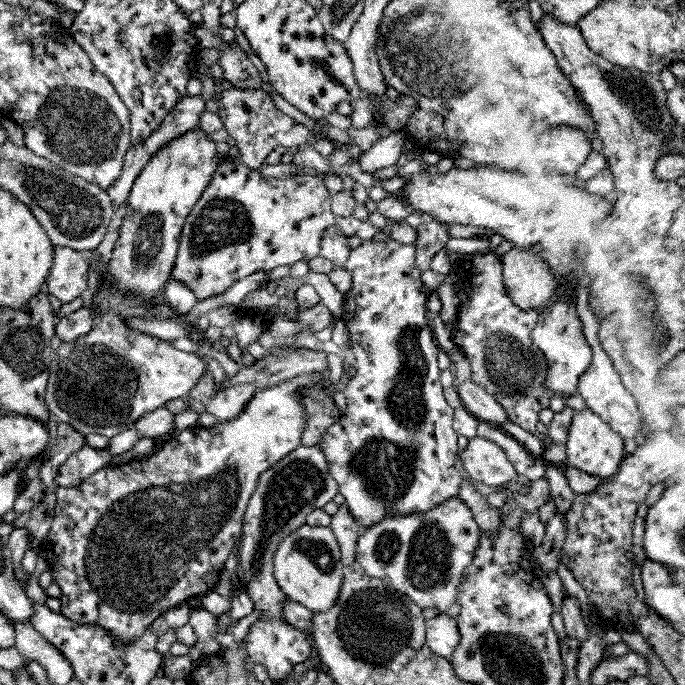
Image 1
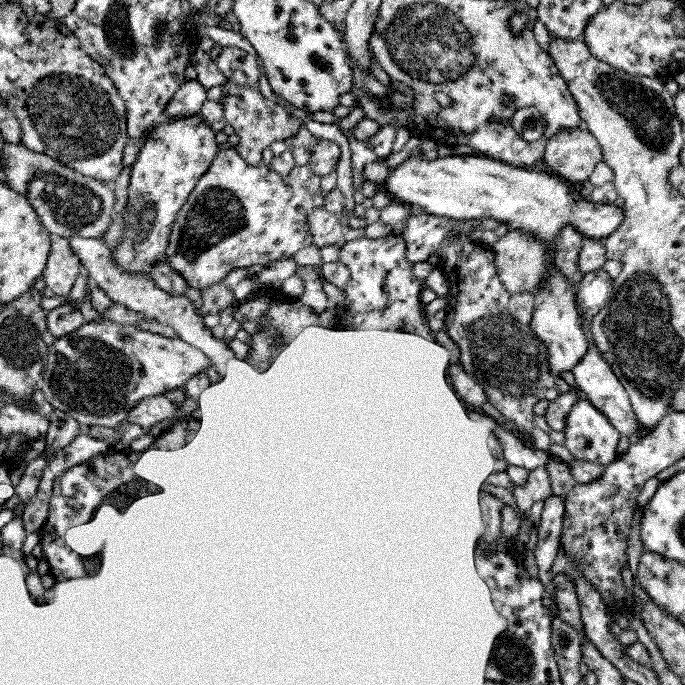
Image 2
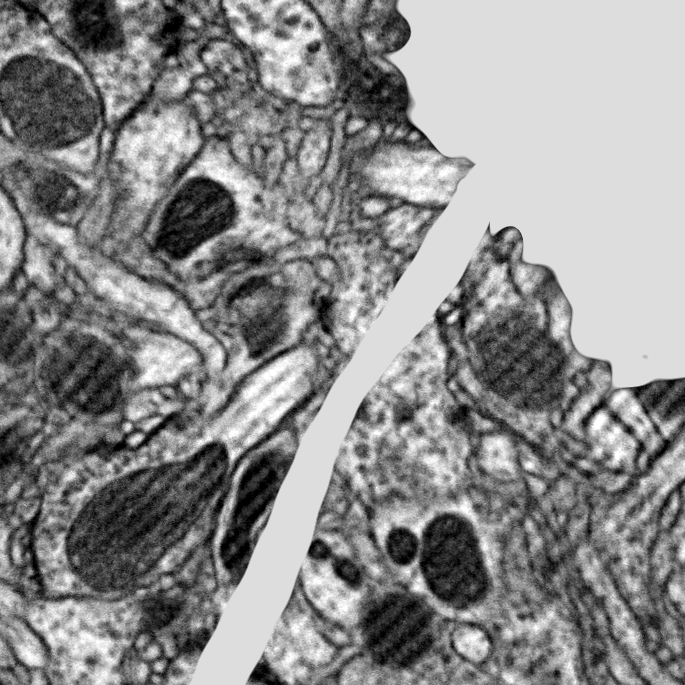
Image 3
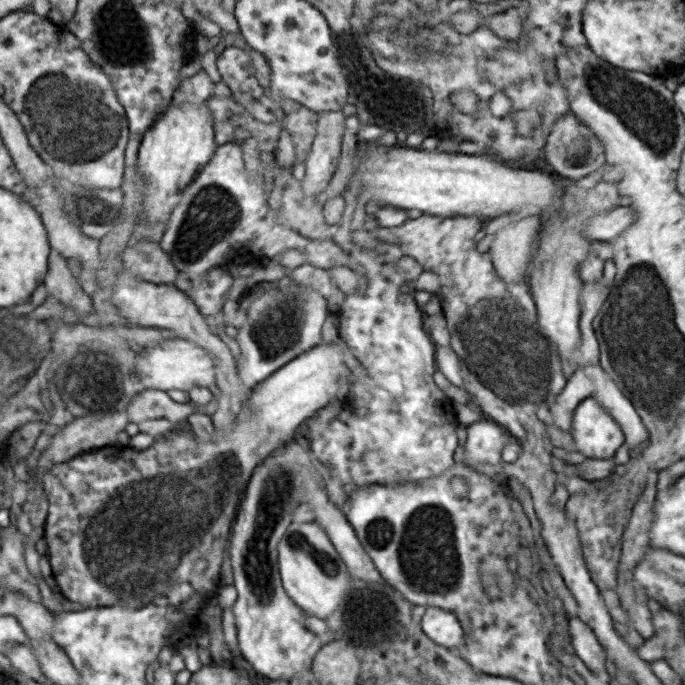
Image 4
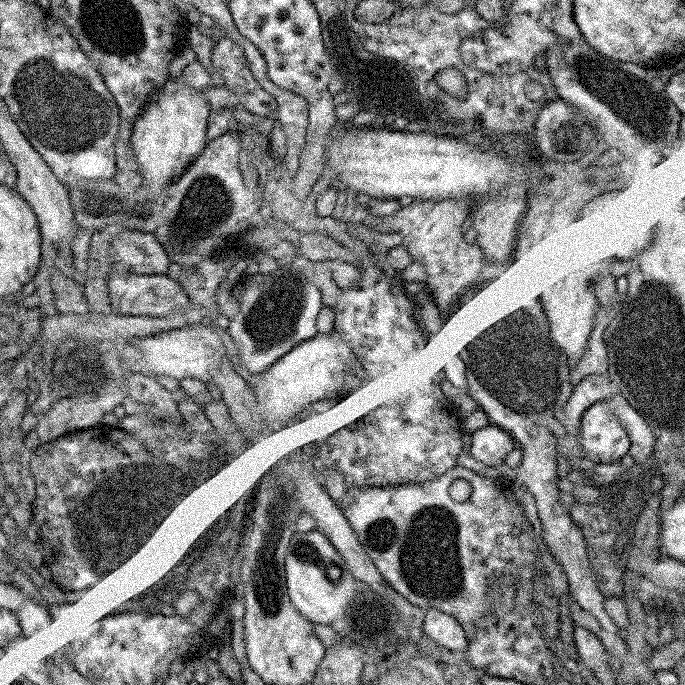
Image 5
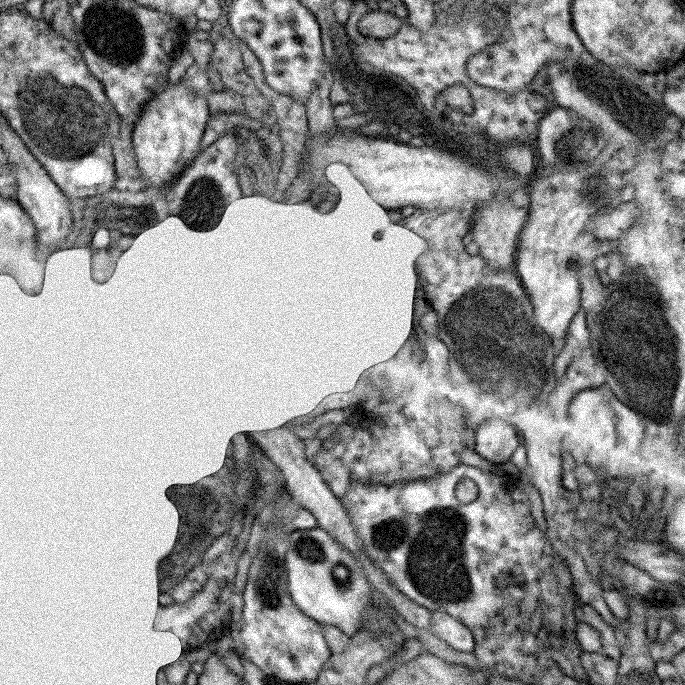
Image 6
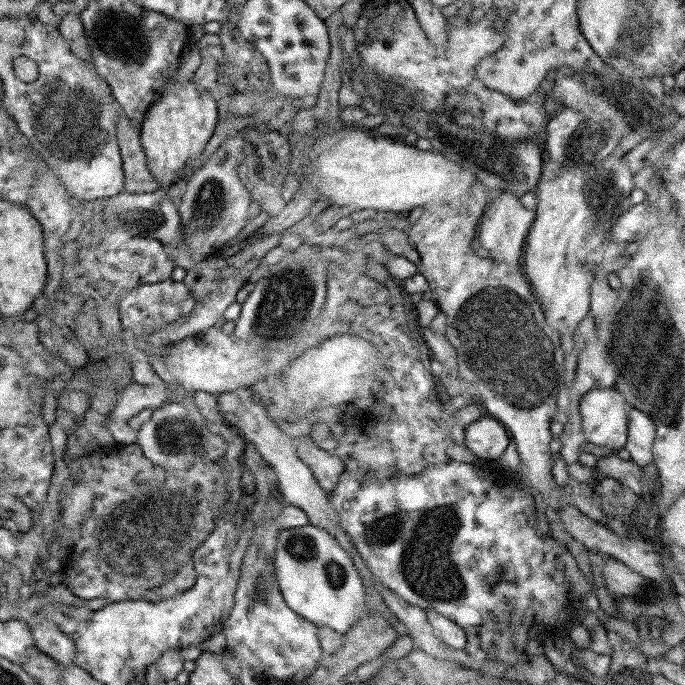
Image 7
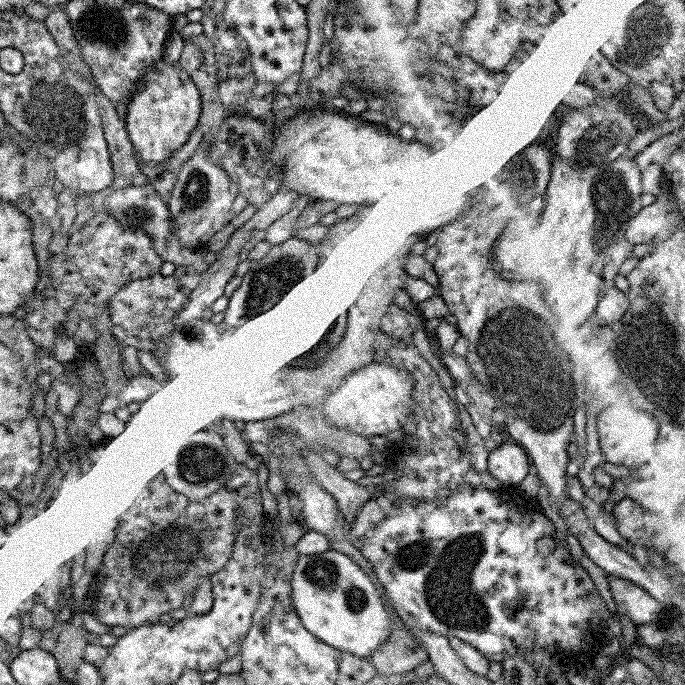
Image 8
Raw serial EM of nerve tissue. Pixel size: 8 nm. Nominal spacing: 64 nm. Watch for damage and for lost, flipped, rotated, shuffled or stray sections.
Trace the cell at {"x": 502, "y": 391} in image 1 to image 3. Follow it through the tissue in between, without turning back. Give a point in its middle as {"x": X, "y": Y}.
{"x": 506, "y": 335}

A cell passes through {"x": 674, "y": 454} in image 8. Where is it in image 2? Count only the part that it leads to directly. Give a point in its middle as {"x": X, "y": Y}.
{"x": 671, "y": 280}

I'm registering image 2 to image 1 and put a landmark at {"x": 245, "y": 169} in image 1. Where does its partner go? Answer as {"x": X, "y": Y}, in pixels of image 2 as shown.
{"x": 241, "y": 160}

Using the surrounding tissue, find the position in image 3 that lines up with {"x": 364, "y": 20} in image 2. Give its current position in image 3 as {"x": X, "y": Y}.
{"x": 355, "y": 15}

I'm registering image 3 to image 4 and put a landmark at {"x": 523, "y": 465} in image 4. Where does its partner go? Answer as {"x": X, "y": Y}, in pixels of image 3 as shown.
{"x": 542, "y": 475}

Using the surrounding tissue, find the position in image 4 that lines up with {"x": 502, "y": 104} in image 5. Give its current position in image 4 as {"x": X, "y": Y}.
{"x": 515, "y": 120}

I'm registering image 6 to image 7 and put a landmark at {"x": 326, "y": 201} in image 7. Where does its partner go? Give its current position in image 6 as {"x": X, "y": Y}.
{"x": 318, "y": 198}

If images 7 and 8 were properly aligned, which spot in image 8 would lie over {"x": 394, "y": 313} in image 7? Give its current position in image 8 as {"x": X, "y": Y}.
{"x": 416, "y": 339}

